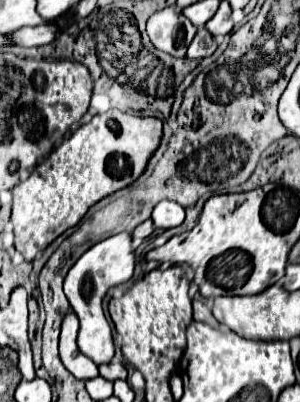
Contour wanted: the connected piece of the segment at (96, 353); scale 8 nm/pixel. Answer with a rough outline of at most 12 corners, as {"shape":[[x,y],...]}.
{"shape":[[130,233],[90,247],[64,293],[80,319],[78,347],[96,365],[114,357],[102,299],[134,273]]}

